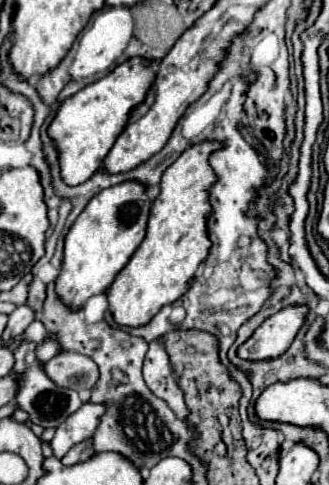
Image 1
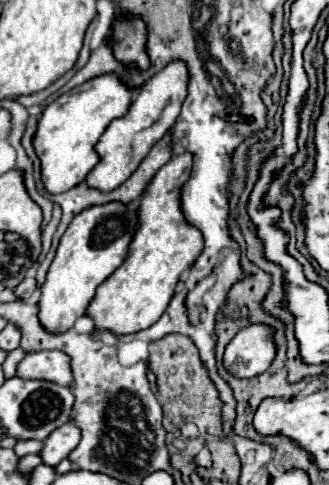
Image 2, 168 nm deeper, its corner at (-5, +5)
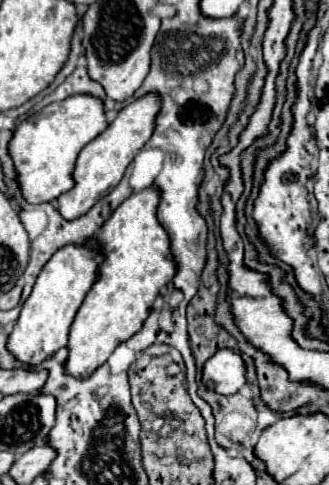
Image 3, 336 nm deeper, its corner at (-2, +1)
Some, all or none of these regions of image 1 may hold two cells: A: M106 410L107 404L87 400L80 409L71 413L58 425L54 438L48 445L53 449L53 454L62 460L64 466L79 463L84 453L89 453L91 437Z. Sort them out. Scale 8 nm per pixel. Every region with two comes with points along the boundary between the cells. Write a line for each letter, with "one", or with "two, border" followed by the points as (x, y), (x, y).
A: two, border (89, 441), (87, 439), (79, 440), (61, 459)

